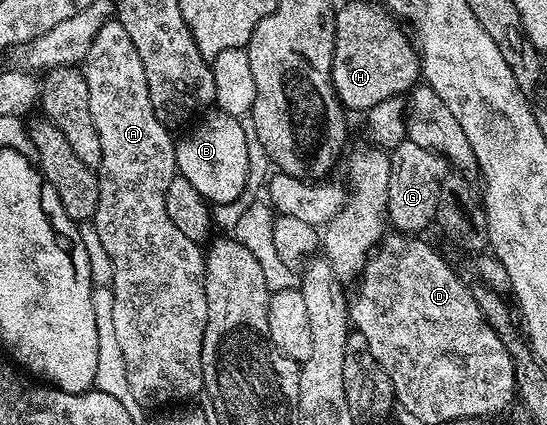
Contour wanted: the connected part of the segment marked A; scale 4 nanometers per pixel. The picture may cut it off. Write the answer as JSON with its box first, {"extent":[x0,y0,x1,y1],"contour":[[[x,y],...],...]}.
{"extent":[84,19,208,407],"contour":[[[117,19],[106,21],[92,39],[91,47],[88,48],[84,62],[84,72],[88,85],[88,107],[92,115],[92,123],[96,127],[96,135],[100,135],[100,151],[102,162],[96,166],[98,178],[98,202],[92,218],[92,232],[98,237],[98,241],[104,247],[108,259],[112,259],[114,268],[114,302],[112,303],[112,328],[116,331],[116,340],[120,343],[120,351],[124,355],[124,367],[128,367],[128,387],[132,395],[143,407],[150,405],[173,406],[175,403],[186,403],[189,397],[203,392],[202,384],[202,344],[204,343],[204,327],[208,323],[208,299],[204,295],[204,269],[205,258],[199,242],[177,230],[174,223],[169,219],[165,209],[165,195],[169,183],[176,176],[174,162],[175,138],[170,138],[171,130],[162,125],[152,111],[152,102],[148,95],[148,85],[145,82],[144,66],[137,55],[135,44],[128,37],[128,32]]]}

